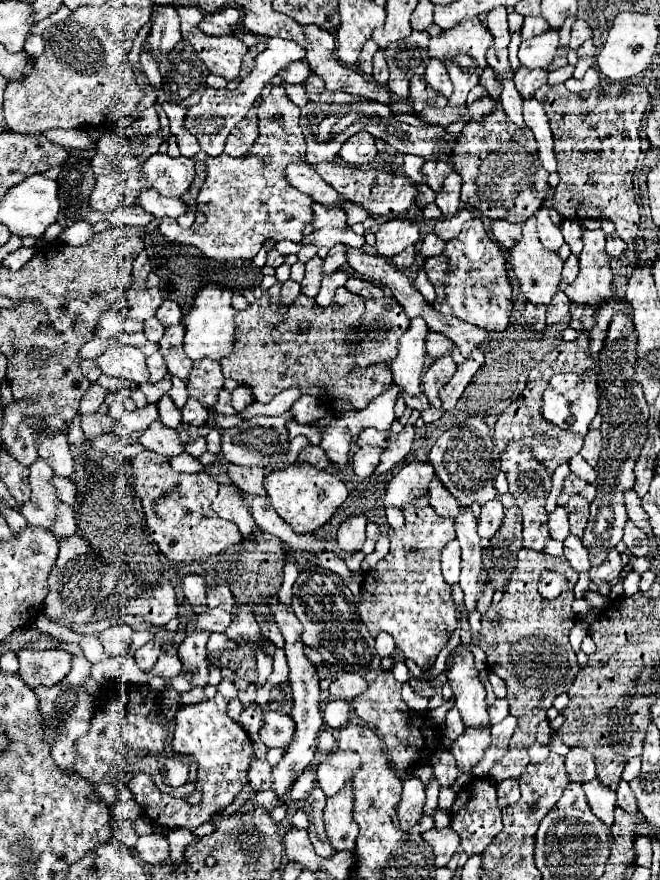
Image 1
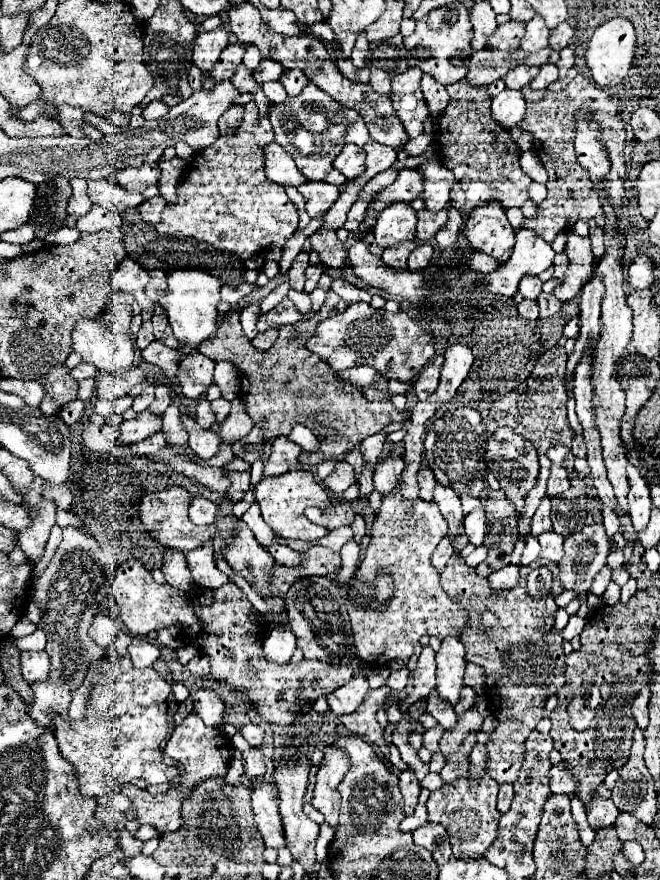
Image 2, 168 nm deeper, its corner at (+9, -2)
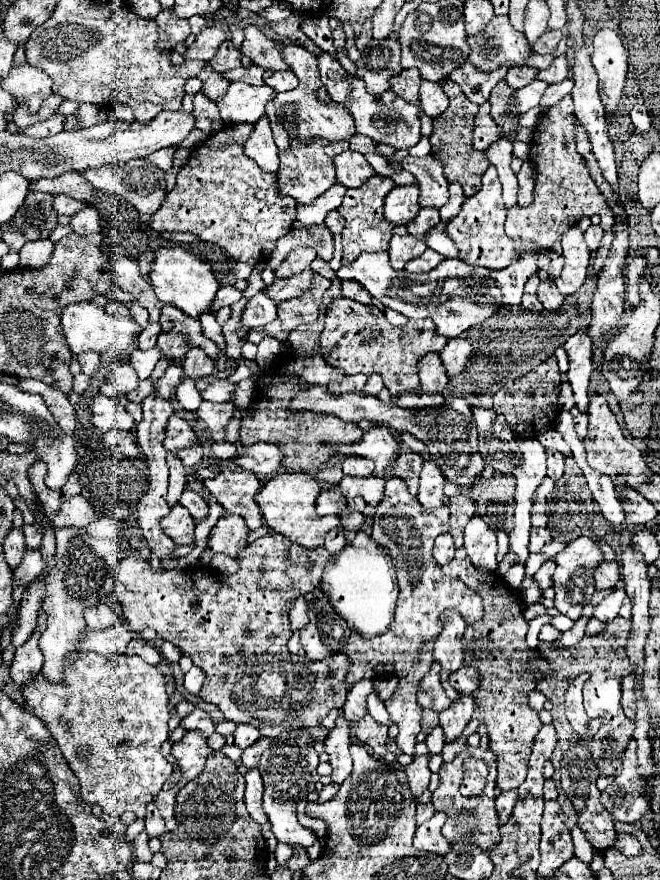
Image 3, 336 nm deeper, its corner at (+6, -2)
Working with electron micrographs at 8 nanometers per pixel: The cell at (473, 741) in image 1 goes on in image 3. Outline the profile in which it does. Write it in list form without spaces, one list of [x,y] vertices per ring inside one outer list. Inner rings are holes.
[[[462,695],[460,701],[452,701],[452,705],[440,713],[440,727],[444,729],[446,741],[456,739],[462,729],[468,725],[474,711],[474,699],[470,695]]]

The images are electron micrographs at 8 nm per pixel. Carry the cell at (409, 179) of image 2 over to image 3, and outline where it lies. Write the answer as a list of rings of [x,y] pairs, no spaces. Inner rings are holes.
[[[374,175],[370,177],[362,187],[358,189],[348,189],[348,193],[344,195],[344,201],[340,205],[340,215],[344,217],[346,225],[342,231],[342,265],[350,265],[360,253],[380,253],[380,251],[388,251],[388,243],[394,235],[394,227],[396,225],[388,225],[388,221],[384,221],[384,197],[380,197],[380,193],[388,193],[394,187],[394,181],[382,175]]]

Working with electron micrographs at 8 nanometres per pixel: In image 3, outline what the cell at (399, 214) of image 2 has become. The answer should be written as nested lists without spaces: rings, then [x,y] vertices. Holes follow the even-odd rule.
[[[396,185],[384,199],[384,217],[396,225],[406,225],[416,217],[418,209],[420,205],[416,185]]]

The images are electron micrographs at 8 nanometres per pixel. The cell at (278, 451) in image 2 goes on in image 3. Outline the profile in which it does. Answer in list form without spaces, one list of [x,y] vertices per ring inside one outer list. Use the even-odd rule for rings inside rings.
[[[256,443],[252,447],[246,447],[242,455],[234,455],[232,463],[244,471],[256,473],[256,475],[270,475],[280,469],[282,453],[278,445],[272,443]]]

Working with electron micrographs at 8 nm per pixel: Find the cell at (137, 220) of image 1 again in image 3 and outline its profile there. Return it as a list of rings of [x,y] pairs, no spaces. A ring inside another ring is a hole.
[[[84,207],[80,213],[70,217],[70,227],[78,235],[92,235],[100,231],[100,215],[94,207]]]

